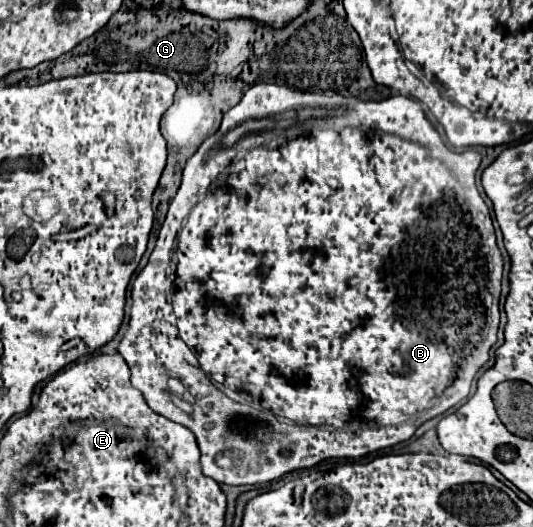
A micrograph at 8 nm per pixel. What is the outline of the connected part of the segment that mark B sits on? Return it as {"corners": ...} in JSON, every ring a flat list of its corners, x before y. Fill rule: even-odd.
{"corners":[[255,83,245,91,241,101,223,115,221,127,211,137,207,137,207,141,203,141,203,145,199,145,195,155,191,155,185,163,181,187,169,205,167,217,161,225,149,263,133,281,129,329,125,331,117,347,117,351,123,355,123,359,129,365,131,385,143,393,147,405,155,413,179,425,185,425,195,433,201,449,201,467,207,477,225,485,257,485,257,483,273,481,295,469,313,467,325,459,358,460,363,455,407,441,421,423,437,415,443,415,445,411,449,411,469,395,473,377,489,361,489,351,497,341,499,295,501,295,501,275,503,275,503,257,495,243,495,229,491,223,491,215,475,187,475,173,479,169,479,163,481,163,481,155,475,149,467,149,463,153,455,153,447,149,437,129,425,117,421,105,405,95,393,95,383,101,361,101,357,97,299,93,283,85],[311,109,321,111,323,117,311,117],[251,119,265,119,269,121,269,127,265,131,241,135,229,147,219,145,229,131,241,127],[247,145,249,147,259,145,259,147,245,149,247,153,241,153,241,149],[201,193,205,193,205,197,197,201],[187,363,203,369,211,385,219,389,217,407,199,407,199,403,195,403,193,411,185,413,181,407,173,403,173,395,167,391,167,379,179,377,179,365,187,365],[243,394,253,399,251,403,259,411,259,425,255,427,255,433,239,437,239,429,235,429,235,417,239,417,239,405,235,403,241,403]]}

